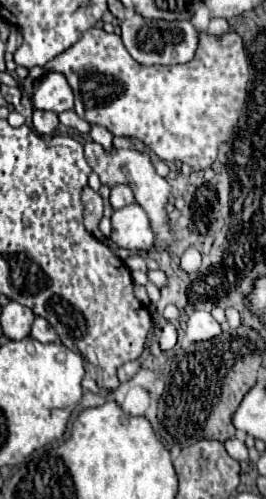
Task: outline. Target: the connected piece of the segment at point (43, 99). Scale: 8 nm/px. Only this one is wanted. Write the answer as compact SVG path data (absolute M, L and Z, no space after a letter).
M49 73L41 83L37 83L31 95L31 103L37 111L53 111L57 115L73 109L73 93L65 81L65 75Z

